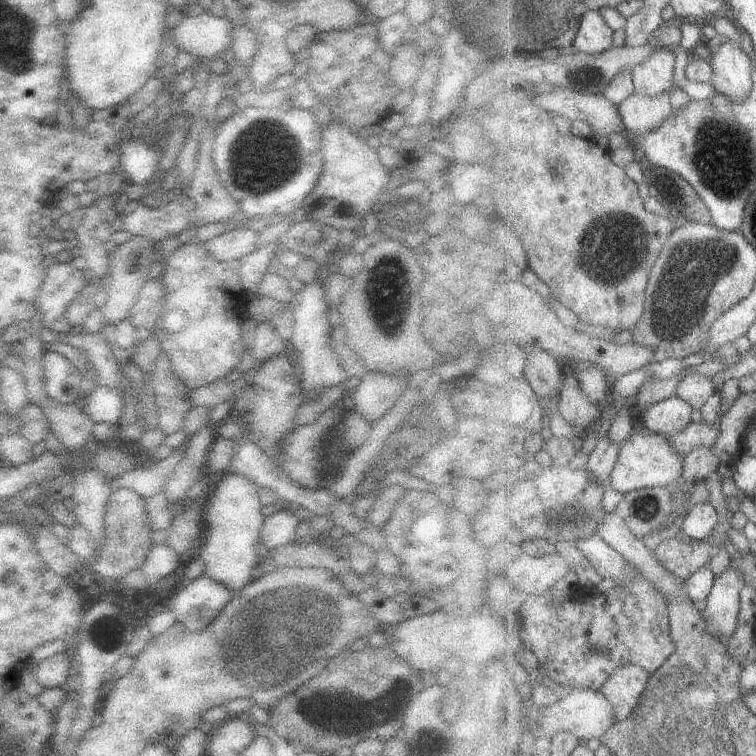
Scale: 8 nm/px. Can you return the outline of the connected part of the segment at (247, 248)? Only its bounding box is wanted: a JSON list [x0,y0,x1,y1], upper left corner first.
[204,228,258,262]

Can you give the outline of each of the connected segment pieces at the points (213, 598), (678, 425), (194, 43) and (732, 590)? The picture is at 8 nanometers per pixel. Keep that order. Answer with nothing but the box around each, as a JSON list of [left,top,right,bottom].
[[168,574,232,632],[642,394,694,437],[172,10,233,59],[704,568,746,644]]

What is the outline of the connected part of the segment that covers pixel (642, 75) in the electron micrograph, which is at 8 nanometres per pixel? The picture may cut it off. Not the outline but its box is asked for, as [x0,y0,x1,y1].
[634,46,676,96]

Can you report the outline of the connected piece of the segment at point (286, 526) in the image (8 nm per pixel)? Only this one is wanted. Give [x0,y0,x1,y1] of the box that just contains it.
[260,509,301,550]

